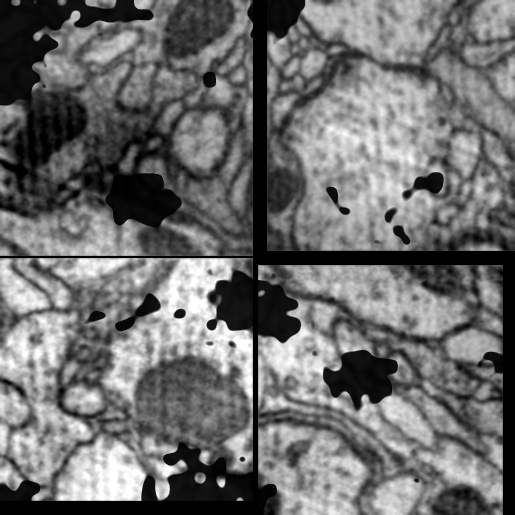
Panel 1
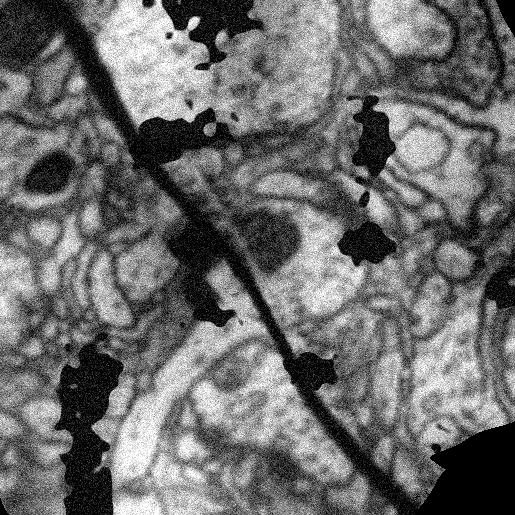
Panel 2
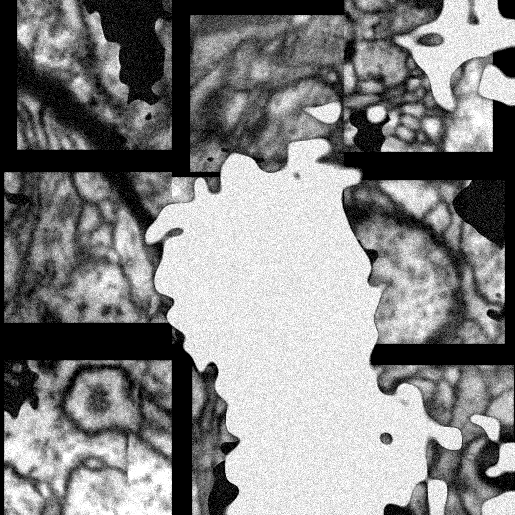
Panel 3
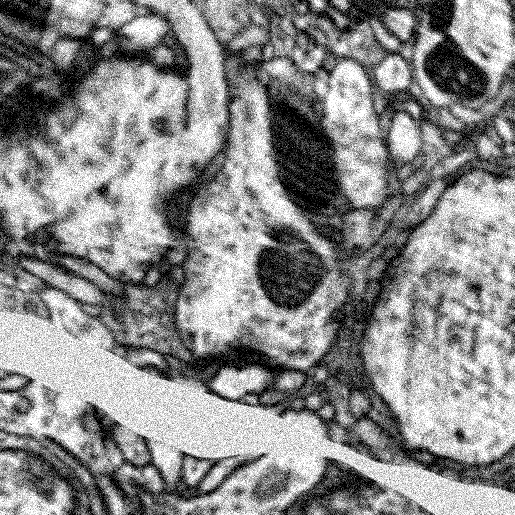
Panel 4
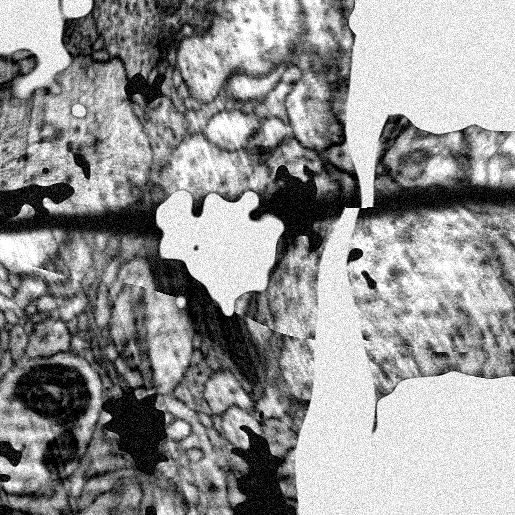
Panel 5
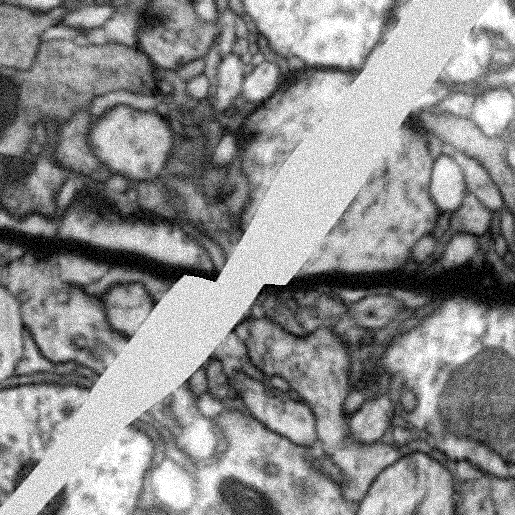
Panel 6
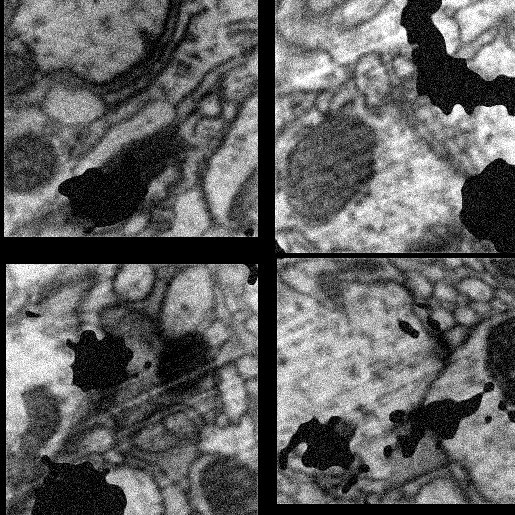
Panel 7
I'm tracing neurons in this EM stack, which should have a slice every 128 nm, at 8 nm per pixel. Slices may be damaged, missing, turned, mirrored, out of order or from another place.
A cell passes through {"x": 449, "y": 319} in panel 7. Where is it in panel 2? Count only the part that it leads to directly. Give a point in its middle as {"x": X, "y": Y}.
{"x": 111, "y": 306}

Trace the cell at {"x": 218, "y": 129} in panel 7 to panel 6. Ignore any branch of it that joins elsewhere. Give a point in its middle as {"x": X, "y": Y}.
{"x": 219, "y": 385}

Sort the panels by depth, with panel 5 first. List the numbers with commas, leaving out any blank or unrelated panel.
5, 4, 2, 3, 6, 1, 7

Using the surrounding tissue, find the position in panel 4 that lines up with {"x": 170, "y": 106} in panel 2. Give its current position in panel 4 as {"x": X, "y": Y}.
{"x": 460, "y": 241}

